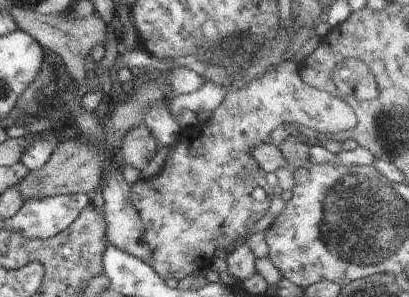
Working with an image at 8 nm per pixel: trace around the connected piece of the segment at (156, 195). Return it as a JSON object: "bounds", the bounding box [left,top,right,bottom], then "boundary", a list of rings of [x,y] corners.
{"bounds":[130,59,356,281],"boundary":[[[283,59],[279,66],[251,81],[246,87],[227,93],[209,119],[181,129],[177,140],[167,149],[168,154],[158,175],[147,180],[140,179],[131,185],[130,201],[144,224],[142,239],[150,250],[149,265],[164,281],[168,278],[180,281],[197,272],[207,271],[218,248],[228,249],[228,243],[232,241],[243,243],[247,231],[266,216],[270,199],[255,201],[252,192],[256,187],[265,191],[271,189],[265,182],[266,173],[259,169],[250,154],[253,148],[268,143],[279,125],[298,123],[313,135],[343,133],[356,126],[355,112],[347,102],[340,96],[307,85],[299,77],[299,64],[300,61]]]}

